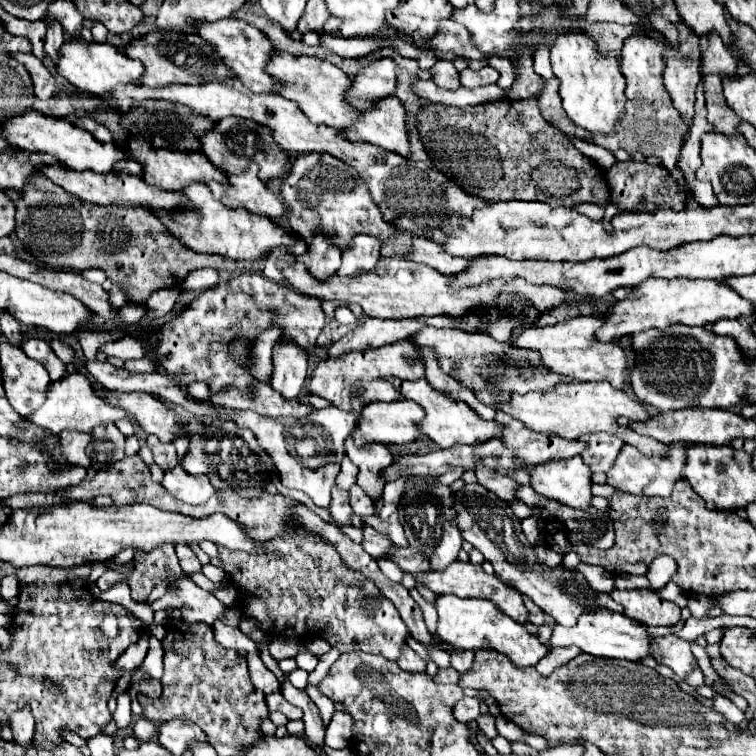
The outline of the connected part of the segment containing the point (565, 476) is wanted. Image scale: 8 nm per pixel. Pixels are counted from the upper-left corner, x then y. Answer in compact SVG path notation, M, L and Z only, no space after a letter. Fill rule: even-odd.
M581 456L539 464L531 470L531 486L561 504L589 510L591 508L591 470Z

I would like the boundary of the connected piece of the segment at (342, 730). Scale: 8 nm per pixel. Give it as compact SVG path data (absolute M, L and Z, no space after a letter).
M333 712L333 718L327 726L325 746L329 748L349 748L353 738L353 718L349 712Z

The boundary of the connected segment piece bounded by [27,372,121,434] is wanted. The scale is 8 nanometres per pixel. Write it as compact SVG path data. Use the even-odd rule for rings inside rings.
M81 372L67 374L61 380L53 382L53 388L49 388L49 396L47 396L45 404L41 408L37 408L37 412L33 412L33 416L27 416L29 422L51 430L53 434L59 434L63 430L93 432L95 426L107 424L107 422L117 422L119 418L121 418L121 412L111 410L109 404L107 404L107 400L103 396L99 396L99 392L93 388L93 384L89 382L89 378L85 374L81 374ZM105 406L107 406L107 414L103 416L101 410Z

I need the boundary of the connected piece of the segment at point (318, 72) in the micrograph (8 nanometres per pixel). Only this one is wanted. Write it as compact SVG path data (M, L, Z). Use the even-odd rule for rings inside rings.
M273 52L273 60L269 62L269 74L277 76L277 80L285 84L281 94L297 102L311 122L325 124L335 130L345 130L359 120L359 110L347 102L353 78L343 74L335 64L309 56L291 56L285 52Z

